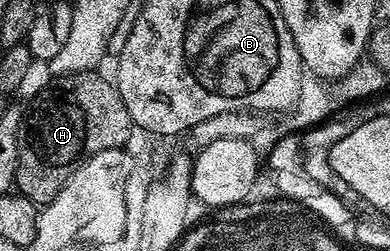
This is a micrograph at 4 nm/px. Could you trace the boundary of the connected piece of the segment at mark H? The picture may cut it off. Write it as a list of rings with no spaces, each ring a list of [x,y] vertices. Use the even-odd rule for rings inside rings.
[[[93,70],[90,72],[75,72],[74,74],[70,74],[69,76],[58,76],[55,77],[51,82],[52,85],[49,88],[44,88],[40,93],[37,94],[36,97],[32,100],[32,105],[27,105],[24,121],[20,123],[20,132],[26,132],[28,134],[28,138],[30,138],[30,142],[32,142],[32,148],[36,146],[38,150],[42,150],[44,154],[46,154],[46,166],[52,166],[52,168],[46,168],[46,178],[54,178],[54,195],[58,194],[58,190],[62,190],[62,186],[65,182],[71,178],[74,174],[74,170],[78,166],[82,166],[84,163],[90,159],[94,154],[98,154],[102,150],[110,150],[111,148],[124,148],[127,145],[128,135],[131,132],[134,132],[134,125],[132,119],[130,118],[130,114],[126,110],[126,102],[122,102],[122,98],[120,97],[120,91],[116,88],[115,83],[111,79],[108,80],[104,76],[99,76],[101,73],[99,71]]]

